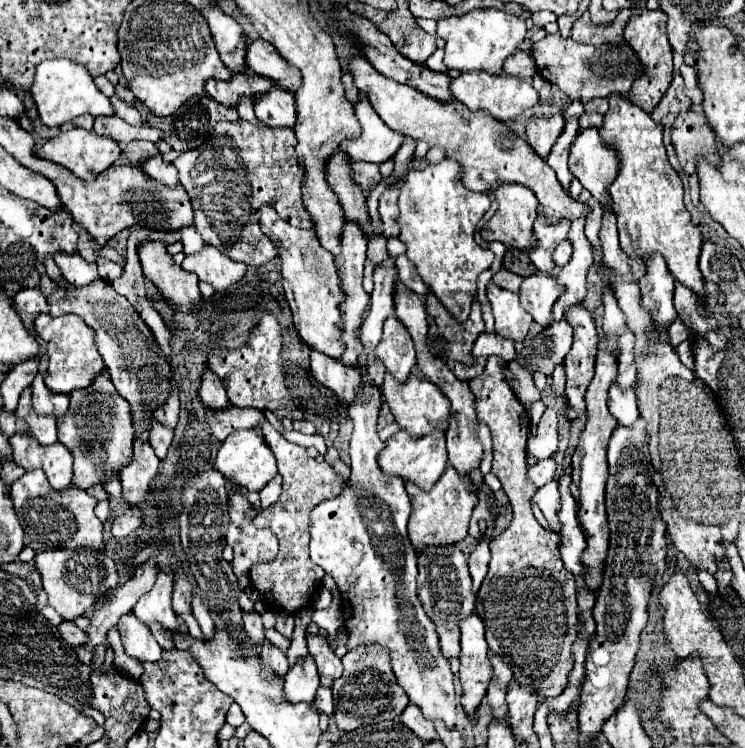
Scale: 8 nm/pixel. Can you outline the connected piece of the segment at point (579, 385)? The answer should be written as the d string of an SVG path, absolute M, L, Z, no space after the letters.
M575 305L575 307L569 307L567 309L567 319L569 323L573 325L575 329L575 335L573 335L573 347L571 351L567 353L565 357L565 371L567 371L567 385L565 385L565 397L567 397L567 407L569 411L565 411L565 417L569 421L575 421L575 419L581 419L585 415L585 401L583 401L583 395L587 391L587 385L591 383L593 379L593 369L595 369L595 357L597 357L597 343L599 343L599 337L597 337L597 331L595 331L595 321L593 321L593 315L585 309L585 305Z

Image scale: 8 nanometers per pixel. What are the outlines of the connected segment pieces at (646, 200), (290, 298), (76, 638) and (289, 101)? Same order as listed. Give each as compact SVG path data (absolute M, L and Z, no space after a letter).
M611 95L609 111L599 131L603 141L615 147L621 159L621 171L607 189L613 199L613 211L617 215L621 249L629 255L629 259L641 261L647 261L655 253L663 255L673 277L691 289L699 299L705 299L705 279L701 277L697 265L703 237L693 225L689 211L685 209L681 177L665 155L663 127L657 125L641 107Z
M263 205L259 209L261 219L261 231L275 243L279 257L283 261L283 289L287 303L293 311L293 317L297 321L295 329L301 335L301 339L317 351L323 351L331 359L341 359L345 345L341 343L341 287L337 269L333 265L333 255L321 247L317 235L313 229L299 229L291 227L287 221L283 221L277 211L269 205Z
M59 623L57 625L57 631L59 631L59 635L61 635L61 639L65 639L65 643L69 643L69 645L85 645L87 643L87 635L75 625L75 623Z
M277 85L271 87L267 95L255 99L255 115L261 123L271 127L295 127L297 123L297 109L293 105L293 95L279 89Z

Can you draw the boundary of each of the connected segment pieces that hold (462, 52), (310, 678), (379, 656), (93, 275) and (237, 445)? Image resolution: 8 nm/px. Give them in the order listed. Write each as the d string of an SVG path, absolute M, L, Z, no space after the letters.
M473 9L463 17L441 17L437 21L437 35L445 39L445 65L469 71L487 71L499 75L503 61L517 51L517 45L525 39L525 21L497 9Z
M311 655L301 657L285 675L285 697L289 703L313 703L319 687L317 665Z
M357 647L343 657L343 675L331 685L335 699L335 721L341 731L355 731L359 725L373 725L385 719L397 719L405 705L409 703L407 693L399 687L393 671L391 659L385 649L377 647Z
M57 251L57 255L53 255L57 267L61 269L63 277L75 285L75 287L83 287L83 285L89 285L89 281L99 281L99 273L97 273L97 265L87 261L87 259L81 259L79 253L73 253L73 255L65 255L63 251Z
M257 429L231 433L219 449L219 455L215 459L215 469L221 471L225 479L233 479L237 481L239 487L247 487L249 491L261 491L277 475L275 455L269 451L265 437Z

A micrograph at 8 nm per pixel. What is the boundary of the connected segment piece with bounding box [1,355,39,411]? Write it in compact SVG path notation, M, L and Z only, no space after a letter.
M35 355L33 359L27 359L25 363L19 363L17 367L11 369L7 379L1 385L1 395L3 395L3 407L7 411L15 411L19 395L25 387L29 387L39 371L39 357Z

